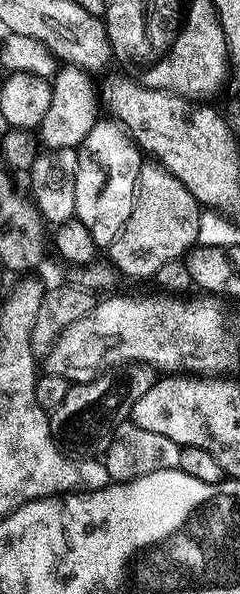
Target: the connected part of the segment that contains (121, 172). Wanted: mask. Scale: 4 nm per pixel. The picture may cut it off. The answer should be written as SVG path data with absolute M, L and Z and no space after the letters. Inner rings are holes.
M99 120L85 136L84 140L77 147L79 159L77 160L77 204L75 205L75 217L85 224L89 233L93 236L96 247L110 247L111 241L125 228L125 220L129 220L129 212L133 212L135 203L135 189L139 179L139 169L145 161L139 145L132 140L122 122L110 120L104 122Z

